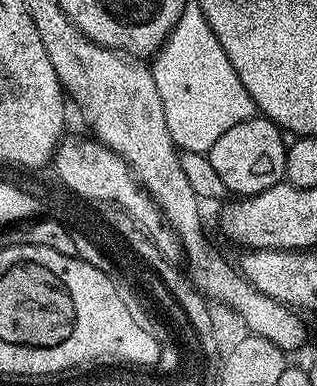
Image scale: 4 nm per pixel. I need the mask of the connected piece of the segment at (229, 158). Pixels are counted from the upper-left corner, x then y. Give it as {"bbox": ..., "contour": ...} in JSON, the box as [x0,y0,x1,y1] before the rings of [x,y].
{"bbox":[207,115,286,195],"contour":[[[263,115],[246,119],[238,127],[230,127],[218,143],[207,153],[218,179],[232,195],[251,195],[261,193],[270,187],[281,184],[284,176],[284,155],[286,152],[285,134],[280,126]]]}

